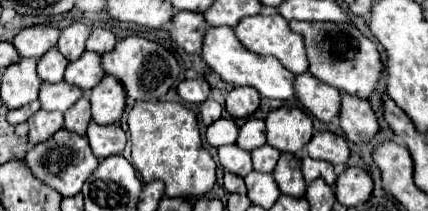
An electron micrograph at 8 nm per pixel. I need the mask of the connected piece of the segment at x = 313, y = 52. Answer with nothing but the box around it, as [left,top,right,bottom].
[289,22,383,98]

